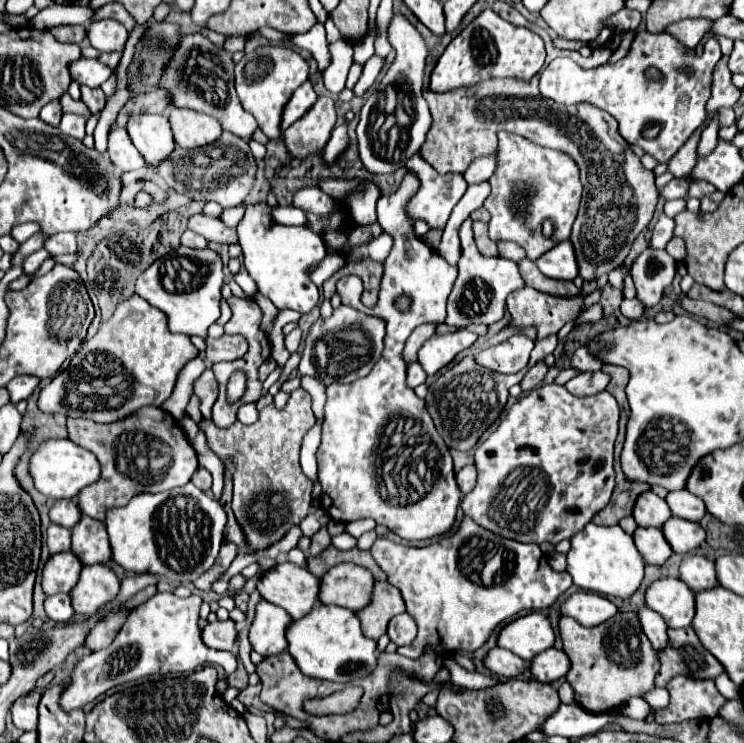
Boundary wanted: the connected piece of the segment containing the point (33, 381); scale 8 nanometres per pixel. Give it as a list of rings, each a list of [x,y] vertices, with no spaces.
[[[16,376],[12,378],[12,382],[8,382],[8,392],[10,392],[10,402],[18,404],[20,400],[26,400],[34,388],[38,386],[38,378],[36,376]]]

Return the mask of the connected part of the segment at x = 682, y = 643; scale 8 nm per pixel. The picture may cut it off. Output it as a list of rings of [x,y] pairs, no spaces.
[[[692,628],[668,630],[668,646],[658,652],[660,672],[656,676],[656,686],[666,686],[674,676],[688,678],[710,678],[714,680],[724,672],[724,666],[698,642],[698,636]]]

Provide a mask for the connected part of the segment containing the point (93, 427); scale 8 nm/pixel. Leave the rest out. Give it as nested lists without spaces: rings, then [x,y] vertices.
[[[144,406],[132,416],[114,424],[96,424],[88,418],[68,418],[68,440],[90,450],[102,468],[96,484],[78,494],[78,508],[96,520],[104,520],[108,508],[124,506],[132,496],[142,492],[162,492],[190,482],[198,468],[196,452],[180,424],[162,408]]]

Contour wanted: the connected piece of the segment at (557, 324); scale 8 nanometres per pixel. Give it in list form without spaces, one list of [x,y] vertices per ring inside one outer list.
[[[524,286],[506,298],[506,306],[514,326],[534,324],[538,328],[538,338],[546,338],[578,316],[582,300],[582,296],[554,298]]]

